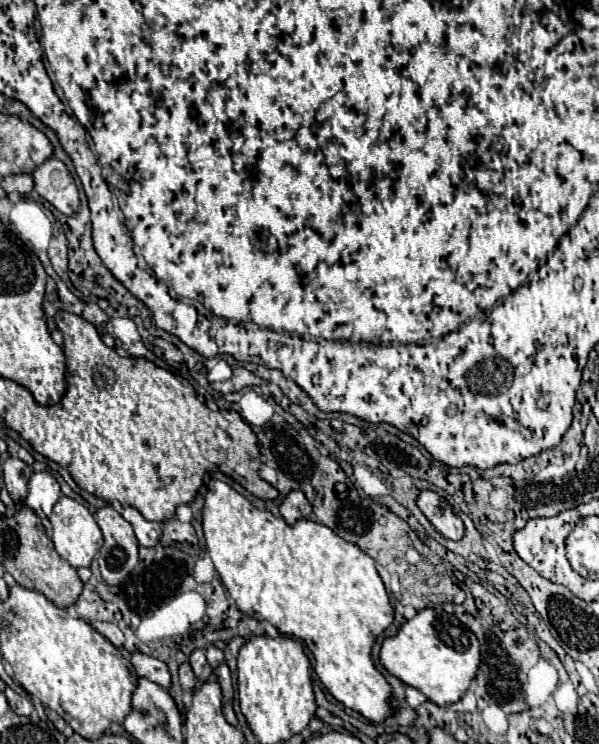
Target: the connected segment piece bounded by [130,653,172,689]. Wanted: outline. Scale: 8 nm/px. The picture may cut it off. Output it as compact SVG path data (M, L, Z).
M130 653L130 661L132 661L132 665L140 677L150 679L164 689L170 689L172 677L170 677L168 665L164 661L150 657L150 655L142 655L142 653Z

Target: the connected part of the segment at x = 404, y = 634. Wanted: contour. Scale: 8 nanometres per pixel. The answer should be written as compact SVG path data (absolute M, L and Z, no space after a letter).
M422 609L400 631L386 639L380 649L382 665L400 681L422 691L436 705L452 705L464 697L480 665L476 635L454 615L442 609Z

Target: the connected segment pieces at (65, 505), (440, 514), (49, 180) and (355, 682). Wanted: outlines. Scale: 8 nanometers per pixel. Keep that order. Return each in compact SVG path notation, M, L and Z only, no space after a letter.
M60 497L54 505L54 513L50 517L52 523L52 541L56 545L56 551L60 557L64 557L72 567L90 567L92 559L102 547L102 531L94 519L94 515L80 503L76 503L70 497Z
M422 491L418 495L418 507L428 517L428 521L436 527L438 533L442 533L446 539L458 541L464 537L464 523L462 519L452 511L446 499L442 499L434 491Z
M48 159L34 173L34 189L42 199L52 203L66 217L76 215L80 209L80 197L74 177L60 159Z
M212 479L208 485L202 511L202 529L208 555L212 557L224 587L242 613L254 617L256 621L270 621L280 633L300 639L316 659L316 675L332 693L332 697L344 707L354 709L368 721L376 723L394 713L390 711L388 703L394 691L372 661L376 635L370 629L382 627L376 625L374 617L386 617L386 627L390 627L394 623L394 607L390 605L388 591L376 571L372 557L320 523L302 519L296 525L288 525L282 517L278 519L268 511L256 509L244 495L218 479Z

